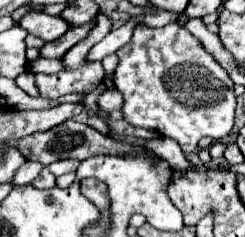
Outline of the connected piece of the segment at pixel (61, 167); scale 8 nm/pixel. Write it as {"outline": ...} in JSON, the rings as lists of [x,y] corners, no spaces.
{"outline":[[[59,160],[59,162],[53,162],[49,166],[49,170],[55,176],[61,176],[61,174],[67,174],[67,172],[75,172],[77,166],[79,166],[79,160]]]}

